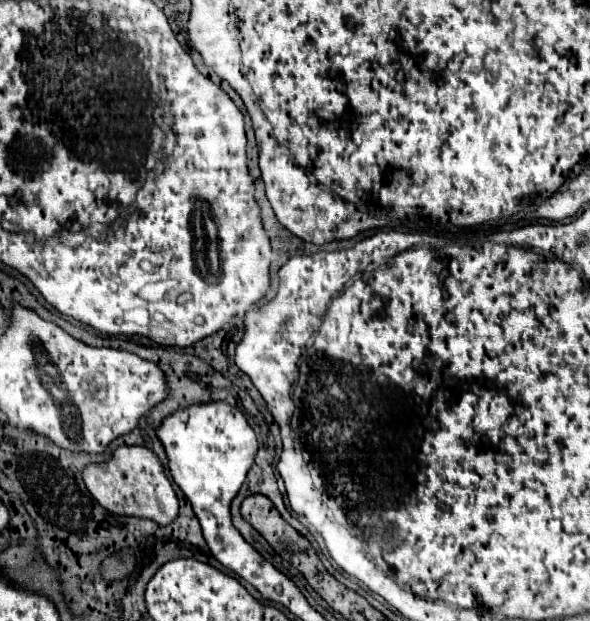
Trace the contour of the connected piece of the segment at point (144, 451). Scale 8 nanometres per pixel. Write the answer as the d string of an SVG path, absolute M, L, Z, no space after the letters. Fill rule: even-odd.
M120 446L112 460L84 468L84 482L100 506L118 516L134 516L168 526L178 518L178 498L160 458L146 446Z

